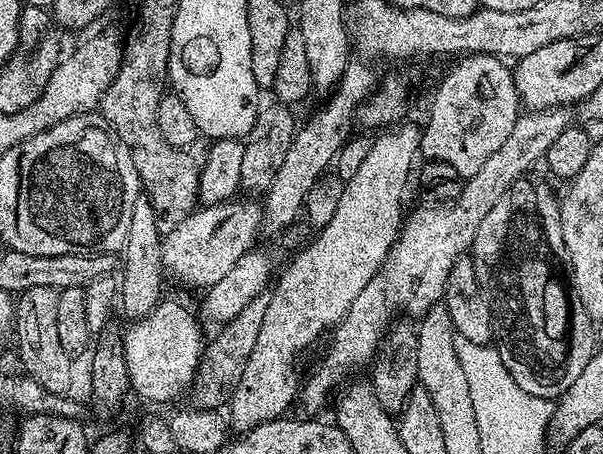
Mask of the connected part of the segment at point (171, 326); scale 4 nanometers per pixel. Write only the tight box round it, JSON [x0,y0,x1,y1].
[123,301,205,402]

